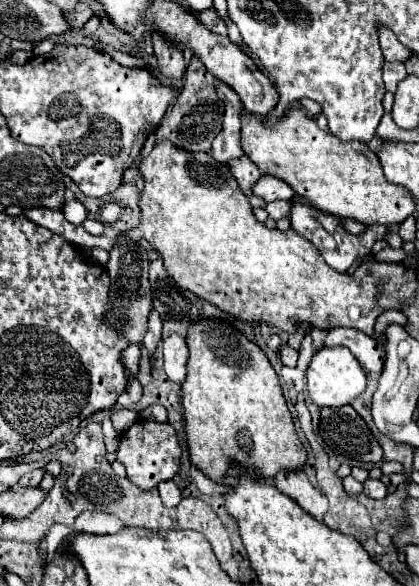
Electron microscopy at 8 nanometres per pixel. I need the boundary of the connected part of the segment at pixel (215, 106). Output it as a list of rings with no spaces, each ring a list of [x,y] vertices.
[[[193,56],[185,70],[185,86],[171,112],[163,118],[161,126],[155,132],[155,144],[169,140],[173,142],[173,146],[189,152],[207,152],[211,148],[213,138],[221,132],[223,124],[223,102],[217,98],[213,82],[215,78],[211,78],[205,64],[199,62],[197,56]]]

